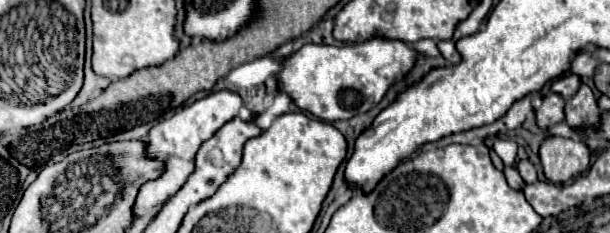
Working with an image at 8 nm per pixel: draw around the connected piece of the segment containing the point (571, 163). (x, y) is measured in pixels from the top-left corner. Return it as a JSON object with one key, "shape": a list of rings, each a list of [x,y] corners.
{"shape":[[[548,137],[540,145],[540,161],[544,175],[552,183],[564,183],[590,167],[590,149],[582,139]]]}

